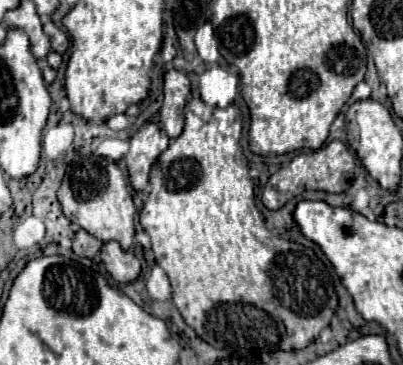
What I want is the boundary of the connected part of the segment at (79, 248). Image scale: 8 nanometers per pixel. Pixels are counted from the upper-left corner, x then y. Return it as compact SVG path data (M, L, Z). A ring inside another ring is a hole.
M84 229L76 231L76 235L74 235L74 239L72 239L72 249L74 249L74 253L80 255L80 257L90 257L90 259L92 259L92 257L98 255L100 247L102 247L102 241L94 239L94 237L92 237L90 233L86 233Z

